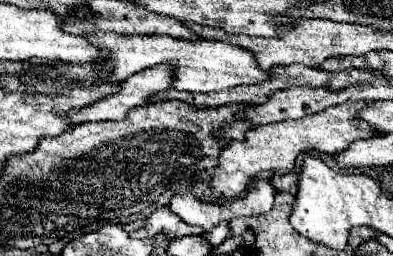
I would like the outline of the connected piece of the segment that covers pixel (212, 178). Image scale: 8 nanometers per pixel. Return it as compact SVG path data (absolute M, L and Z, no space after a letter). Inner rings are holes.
M345 102L339 106L331 106L323 112L303 116L299 120L283 120L267 126L257 126L247 130L245 140L235 140L227 144L221 154L215 168L209 170L209 188L215 196L223 198L235 198L235 194L241 194L243 188L255 178L257 172L269 170L287 174L293 170L295 158L301 152L325 152L325 154L337 154L341 150L347 150L353 140L359 138L371 138L377 132L367 122L359 122L357 114L367 102Z

